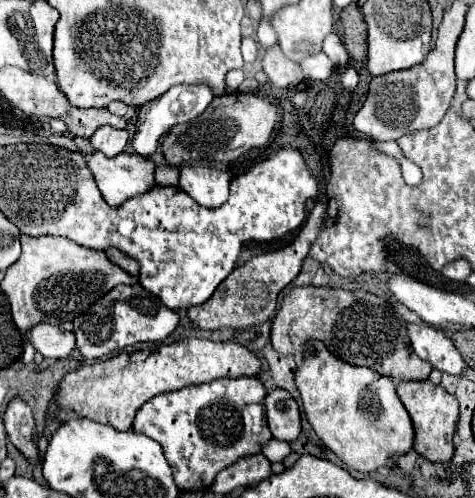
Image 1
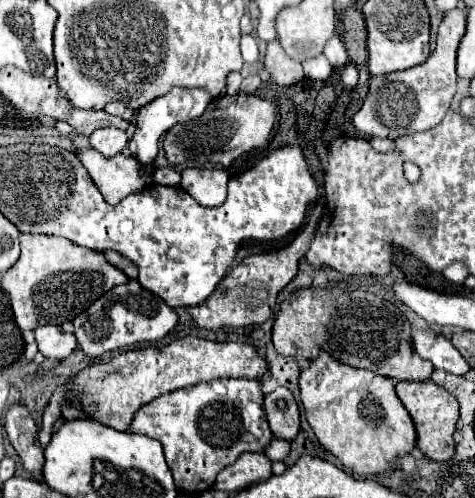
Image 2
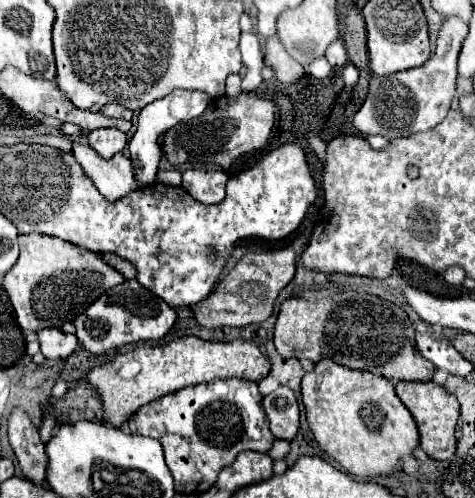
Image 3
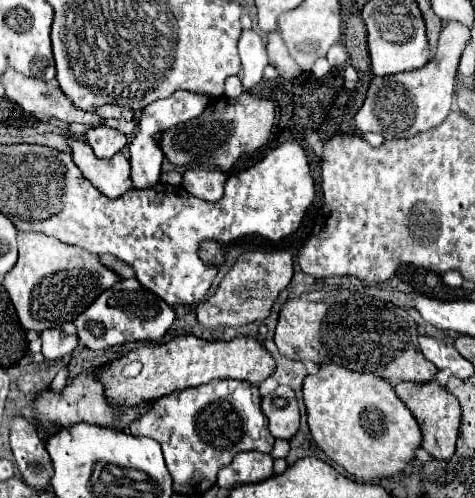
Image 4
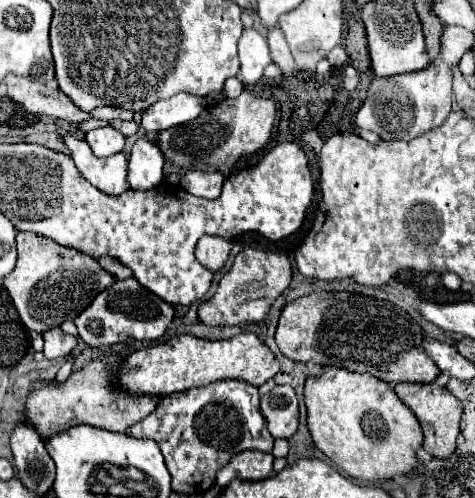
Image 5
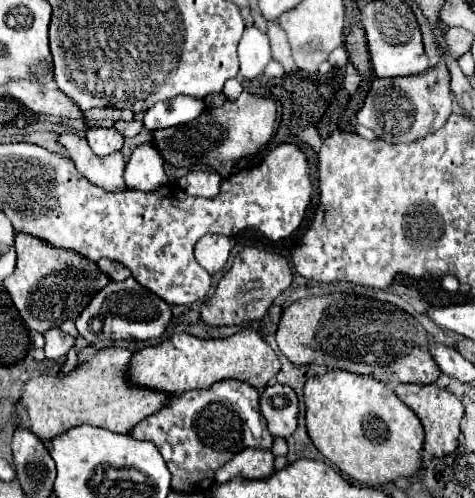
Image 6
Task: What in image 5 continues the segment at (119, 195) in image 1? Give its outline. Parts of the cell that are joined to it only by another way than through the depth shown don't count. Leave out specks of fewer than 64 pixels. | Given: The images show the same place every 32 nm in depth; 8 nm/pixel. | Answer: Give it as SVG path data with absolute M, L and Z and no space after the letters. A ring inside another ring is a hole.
M66 134L66 136L62 136L62 142L68 146L70 156L76 162L80 174L90 184L94 184L102 192L108 192L114 196L128 190L128 182L126 182L128 162L122 152L112 154L108 158L98 158L98 156L94 156L94 152L86 140Z

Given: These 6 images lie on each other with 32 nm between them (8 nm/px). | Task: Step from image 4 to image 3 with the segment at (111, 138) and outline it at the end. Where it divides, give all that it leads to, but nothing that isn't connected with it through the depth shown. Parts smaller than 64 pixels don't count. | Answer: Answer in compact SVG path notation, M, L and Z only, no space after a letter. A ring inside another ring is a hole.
M98 128L86 134L90 140L90 146L102 156L102 158L112 158L116 152L122 152L124 146L128 144L128 138L124 132L116 128Z

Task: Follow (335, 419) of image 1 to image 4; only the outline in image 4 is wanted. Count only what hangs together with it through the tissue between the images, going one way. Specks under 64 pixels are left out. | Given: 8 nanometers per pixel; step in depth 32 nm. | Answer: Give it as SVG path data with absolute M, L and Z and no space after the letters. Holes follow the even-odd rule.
M320 366L320 372L306 376L304 380L304 404L308 410L308 428L312 432L318 448L350 476L362 482L390 478L404 472L404 468L414 460L414 450L422 444L422 432L414 414L398 400L394 386L386 380L380 380L368 372L350 372L342 366Z

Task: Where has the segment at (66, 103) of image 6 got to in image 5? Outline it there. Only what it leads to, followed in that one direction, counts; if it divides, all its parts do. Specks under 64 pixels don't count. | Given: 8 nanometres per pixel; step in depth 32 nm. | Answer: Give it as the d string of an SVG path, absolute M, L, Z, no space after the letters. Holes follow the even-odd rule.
M12 76L6 80L6 86L8 86L8 96L14 102L22 104L32 114L54 116L54 118L62 118L68 122L90 120L90 116L86 112L76 108L74 102L64 92L60 92L60 88L54 80L44 84L38 80Z

